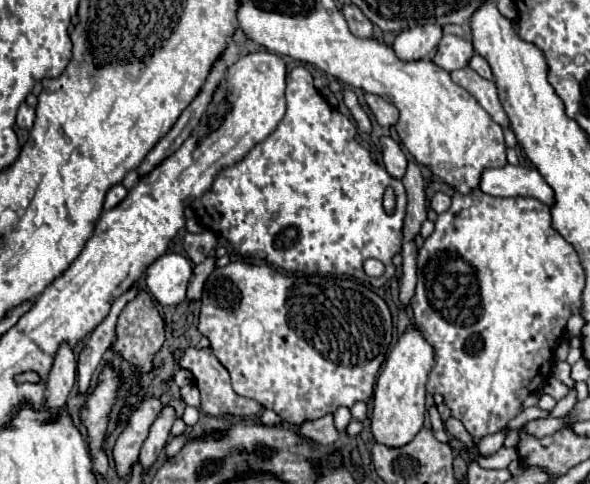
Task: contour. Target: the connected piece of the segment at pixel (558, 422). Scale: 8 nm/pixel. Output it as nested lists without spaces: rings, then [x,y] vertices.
[[[549,417],[549,419],[539,419],[539,421],[529,421],[521,429],[527,431],[527,433],[531,433],[531,435],[535,435],[535,437],[545,437],[545,435],[553,435],[555,431],[559,431],[563,427],[567,427],[565,419],[553,419],[553,417]]]

